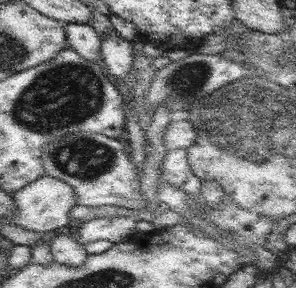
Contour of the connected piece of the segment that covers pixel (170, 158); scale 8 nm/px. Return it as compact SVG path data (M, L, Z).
M177 148L177 150L167 151L161 165L161 179L168 184L181 188L188 196L199 197L202 195L201 182L187 160L187 150Z

